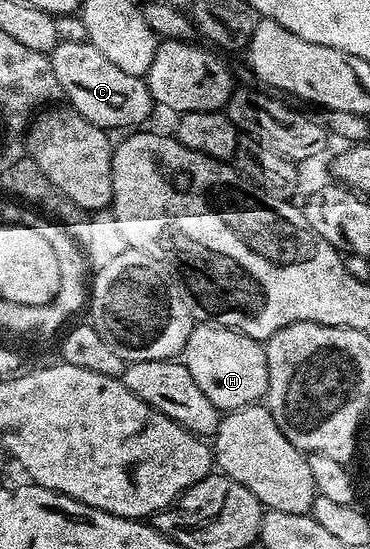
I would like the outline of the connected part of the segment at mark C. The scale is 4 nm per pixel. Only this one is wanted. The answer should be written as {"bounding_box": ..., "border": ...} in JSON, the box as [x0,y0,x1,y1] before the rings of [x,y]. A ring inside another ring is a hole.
{"bounding_box":[49,41,156,129],"border":[[[76,41],[59,42],[49,56],[52,73],[56,73],[56,81],[60,81],[65,102],[70,102],[67,104],[73,110],[83,115],[90,123],[95,123],[97,127],[103,129],[111,129],[110,127],[138,129],[145,124],[142,122],[149,117],[150,110],[155,110],[156,104],[150,95],[145,78],[132,73],[124,73],[124,69],[112,65],[112,61],[108,61],[108,57],[104,57],[104,53],[100,53],[100,49],[96,49],[96,45],[92,45],[89,41],[84,43],[77,43]]]}

